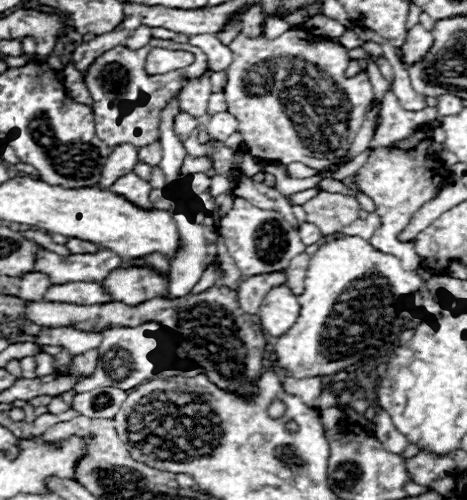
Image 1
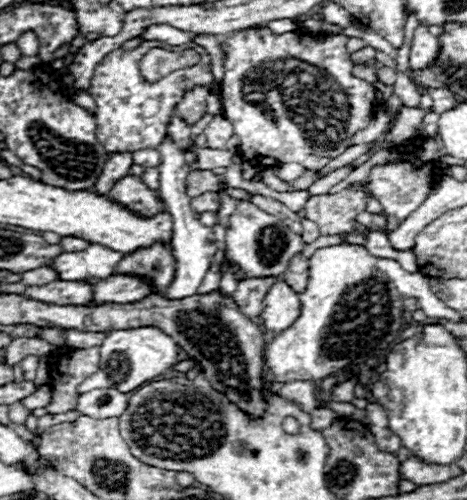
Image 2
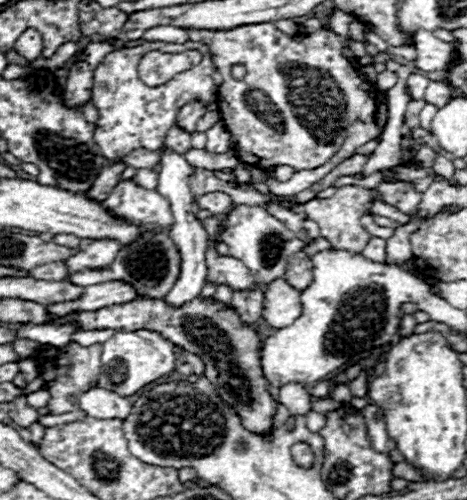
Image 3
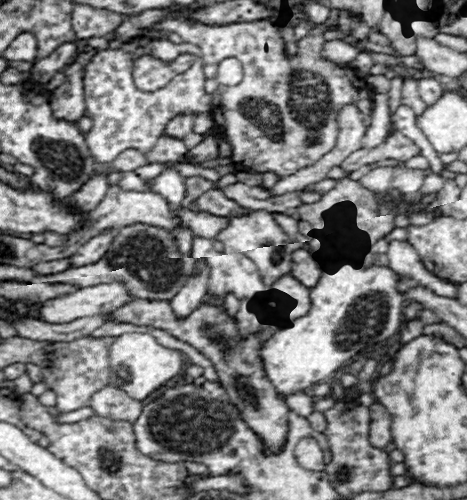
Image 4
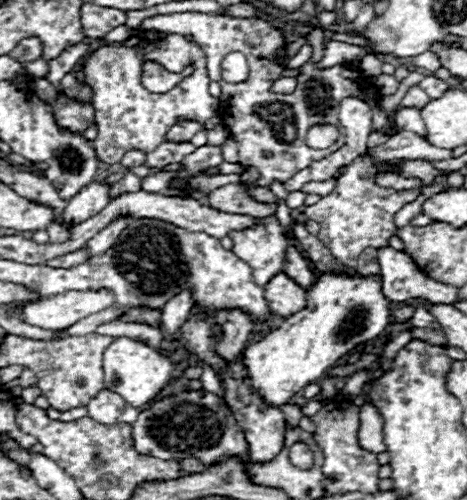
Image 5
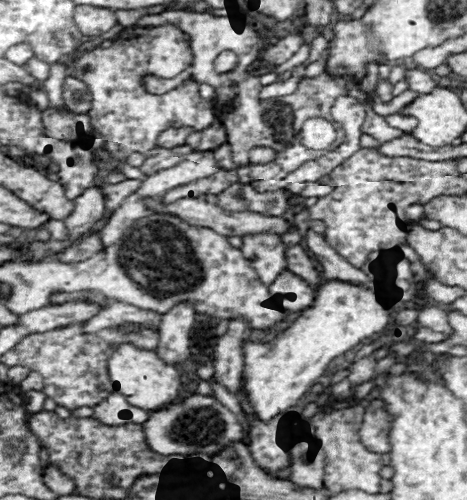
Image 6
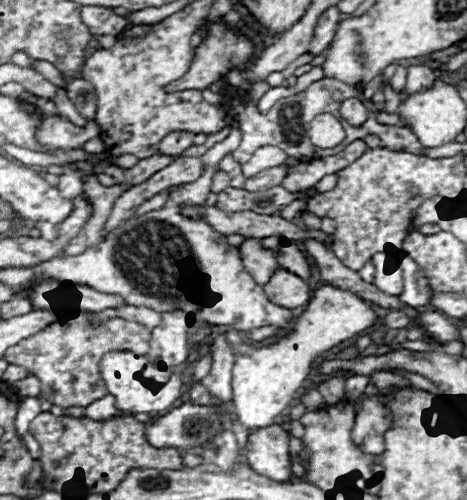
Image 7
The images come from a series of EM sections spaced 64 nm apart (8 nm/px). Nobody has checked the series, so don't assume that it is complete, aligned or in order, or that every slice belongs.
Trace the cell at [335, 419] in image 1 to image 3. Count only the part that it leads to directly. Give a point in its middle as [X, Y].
[315, 421]

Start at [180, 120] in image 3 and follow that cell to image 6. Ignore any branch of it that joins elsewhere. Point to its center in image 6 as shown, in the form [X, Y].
[172, 138]

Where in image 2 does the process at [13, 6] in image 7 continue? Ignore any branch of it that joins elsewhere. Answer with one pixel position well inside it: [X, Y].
[54, 25]

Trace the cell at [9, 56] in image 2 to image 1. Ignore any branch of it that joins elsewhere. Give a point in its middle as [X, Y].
[8, 47]

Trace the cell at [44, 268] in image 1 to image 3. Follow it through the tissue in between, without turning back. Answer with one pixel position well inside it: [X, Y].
[99, 255]

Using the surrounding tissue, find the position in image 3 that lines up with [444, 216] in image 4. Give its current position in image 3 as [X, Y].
[437, 217]

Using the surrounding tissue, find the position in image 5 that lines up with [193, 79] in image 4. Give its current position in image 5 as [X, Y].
[200, 78]

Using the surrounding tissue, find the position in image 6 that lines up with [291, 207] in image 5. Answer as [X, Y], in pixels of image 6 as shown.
[297, 207]

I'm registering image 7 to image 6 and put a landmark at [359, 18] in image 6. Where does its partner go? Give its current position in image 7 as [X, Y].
[365, 18]

